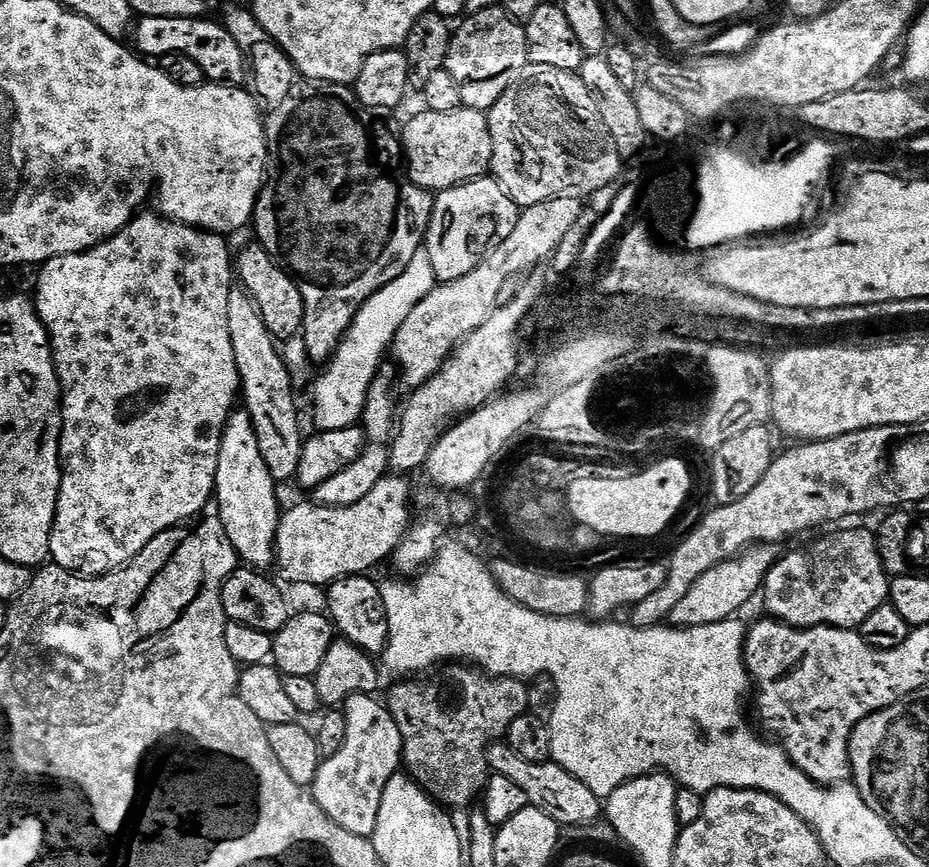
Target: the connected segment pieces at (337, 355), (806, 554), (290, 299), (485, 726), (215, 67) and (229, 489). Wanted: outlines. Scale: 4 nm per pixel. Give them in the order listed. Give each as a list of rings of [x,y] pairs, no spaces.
[[[421,250],[414,254],[410,266],[406,266],[401,276],[380,288],[356,309],[356,315],[344,331],[340,345],[323,365],[324,373],[317,378],[312,388],[312,400],[316,403],[315,427],[319,431],[352,428],[361,423],[368,391],[385,363],[386,353],[391,349],[396,331],[410,310],[414,310],[414,306],[418,306],[418,302],[422,302],[422,298],[426,298],[426,294],[430,294],[437,283],[434,266],[430,266],[430,254],[427,250]]]
[[[844,528],[841,532],[832,532],[829,536],[824,536],[821,540],[816,540],[813,544],[808,544],[805,548],[796,548],[793,552],[788,552],[777,559],[776,564],[772,567],[767,578],[764,579],[764,587],[762,589],[762,600],[764,596],[764,608],[769,617],[774,620],[780,620],[784,624],[789,624],[792,628],[851,628],[859,629],[862,622],[866,622],[866,618],[870,618],[870,614],[874,614],[874,610],[878,610],[883,604],[889,603],[888,586],[890,577],[888,572],[882,566],[882,558],[878,558],[878,546],[876,545],[875,531],[867,532],[864,528]]]
[[[252,244],[244,248],[234,260],[234,272],[245,292],[252,297],[262,314],[262,320],[277,341],[283,342],[304,327],[304,299],[299,283],[277,261],[267,247]]]
[[[464,662],[449,663],[432,675],[427,678],[404,678],[396,682],[388,692],[386,707],[402,734],[402,764],[407,775],[445,809],[467,809],[471,800],[483,793],[484,785],[488,782],[488,749],[507,737],[508,727],[514,718],[529,711],[529,685],[515,676],[489,676],[487,672]]]
[[[140,16],[134,24],[136,44],[134,48],[141,57],[161,58],[179,54],[188,57],[204,72],[209,81],[229,86],[243,85],[250,69],[242,46],[224,28],[223,23],[216,24],[209,18],[183,16],[182,18],[158,18],[157,16]]]
[[[233,411],[224,423],[224,433],[220,435],[214,508],[216,504],[215,511],[237,557],[245,565],[257,570],[271,569],[274,564],[276,531],[282,515],[276,488],[277,481],[273,480],[270,470],[266,470],[266,462],[262,462],[262,452],[258,450],[258,434],[254,434],[251,418],[247,411]]]

